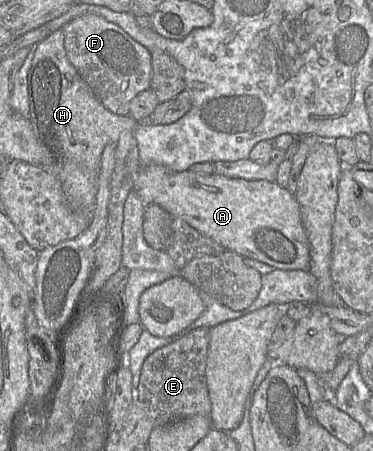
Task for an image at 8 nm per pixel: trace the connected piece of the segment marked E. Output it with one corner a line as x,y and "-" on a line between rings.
210,328
195,329
181,339
159,348
144,361
138,384
139,402
154,421
154,427
201,415
210,417
206,364

